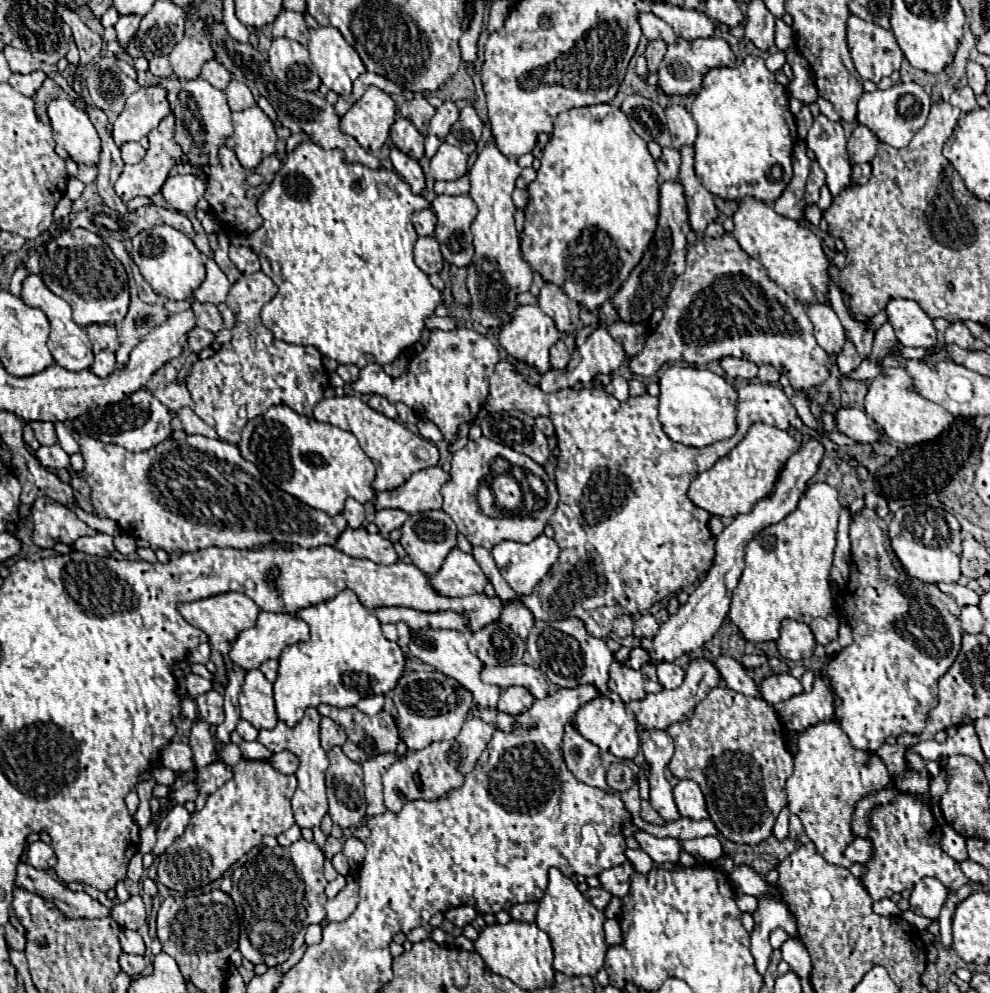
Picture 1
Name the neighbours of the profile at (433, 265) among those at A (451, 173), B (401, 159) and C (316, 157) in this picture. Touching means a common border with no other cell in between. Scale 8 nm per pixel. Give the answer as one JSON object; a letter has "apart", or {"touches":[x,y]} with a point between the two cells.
{"A":"apart","B":"apart","C":{"touches":[414,261]}}

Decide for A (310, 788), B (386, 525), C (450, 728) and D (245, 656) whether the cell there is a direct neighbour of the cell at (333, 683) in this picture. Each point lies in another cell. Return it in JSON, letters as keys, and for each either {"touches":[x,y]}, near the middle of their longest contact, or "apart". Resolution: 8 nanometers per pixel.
{"A":{"touches":[299,720]},"B":"apart","C":{"touches":[397,682]},"D":{"touches":[300,641]}}

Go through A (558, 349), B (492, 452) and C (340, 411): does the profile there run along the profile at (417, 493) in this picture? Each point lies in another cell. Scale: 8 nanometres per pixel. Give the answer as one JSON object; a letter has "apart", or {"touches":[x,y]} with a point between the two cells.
{"A":"apart","B":{"touches":[441,488]},"C":{"touches":[407,478]}}

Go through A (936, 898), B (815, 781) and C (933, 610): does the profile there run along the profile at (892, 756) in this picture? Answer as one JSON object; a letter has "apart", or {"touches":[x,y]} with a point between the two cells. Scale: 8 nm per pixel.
{"A":"apart","B":{"touches":[885,765]},"C":{"touches":[908,734]}}

